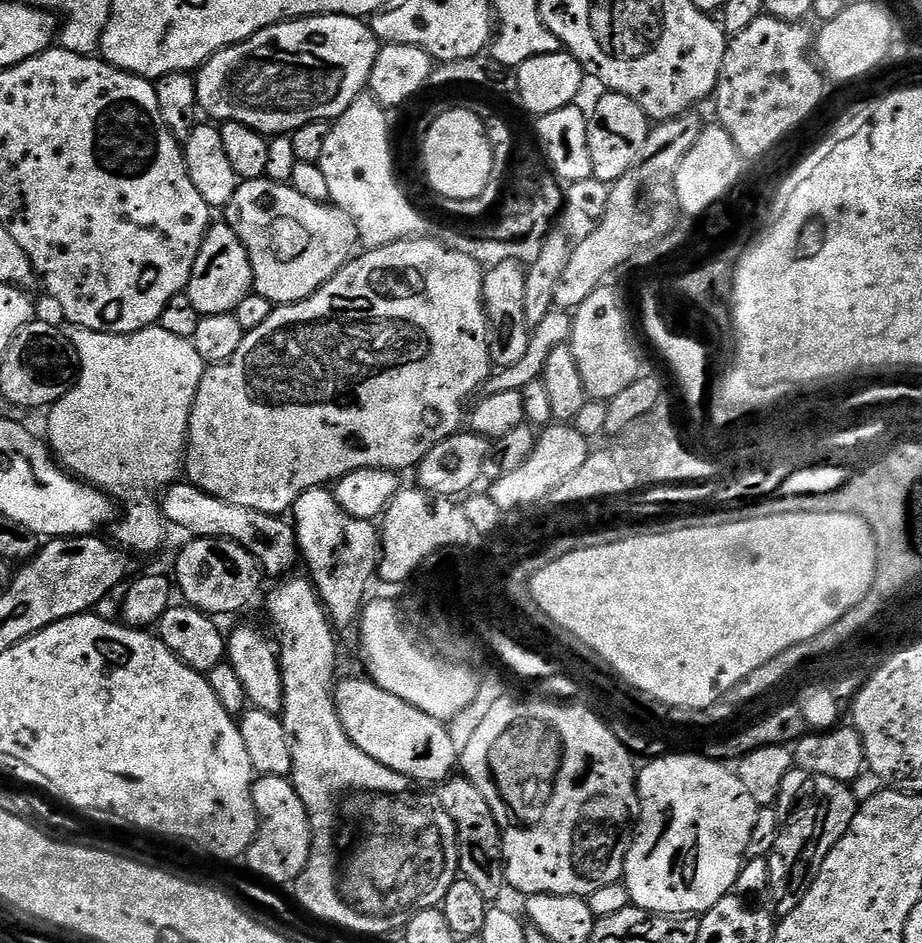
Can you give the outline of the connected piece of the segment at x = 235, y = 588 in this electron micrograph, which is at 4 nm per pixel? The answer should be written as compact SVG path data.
M201 536L199 538L192 538L187 541L189 544L181 550L176 556L176 580L174 576L174 584L180 592L184 595L183 603L189 608L197 608L200 612L206 612L213 618L221 618L220 616L228 616L231 612L240 612L252 599L256 596L256 591L260 588L260 580L262 581L262 569L260 563L252 557L238 542L233 540L219 540L218 538L210 538L209 536Z

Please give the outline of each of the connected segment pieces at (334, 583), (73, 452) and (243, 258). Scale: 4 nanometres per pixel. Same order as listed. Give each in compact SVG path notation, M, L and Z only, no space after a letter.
M327 487L311 488L292 504L290 520L296 530L299 555L308 563L307 575L316 586L320 602L333 629L348 628L357 623L366 603L364 591L377 575L381 554L381 533L371 520L354 518L338 506L335 495Z
M65 323L62 335L72 345L78 361L78 375L67 394L51 405L46 443L65 472L100 489L122 505L124 521L122 516L115 525L117 528L114 537L121 549L132 554L156 552L164 540L164 528L166 529L158 493L173 483L179 477L176 476L179 472L181 475L188 443L188 423L192 417L198 386L206 371L204 360L198 350L194 350L191 340L178 338L159 326L143 328L129 336L123 336L86 330L77 324Z
M227 222L213 223L204 236L198 258L194 258L188 279L186 295L190 302L194 302L194 310L198 310L200 317L235 313L238 302L242 302L242 298L246 298L253 288L252 263L238 234L234 234Z

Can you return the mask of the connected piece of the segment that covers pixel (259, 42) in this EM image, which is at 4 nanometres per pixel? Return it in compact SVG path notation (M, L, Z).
M306 16L298 20L285 20L283 24L275 24L258 34L254 34L248 40L235 44L229 48L215 52L202 67L195 73L196 102L201 113L204 112L209 121L238 122L242 126L250 126L250 130L261 132L266 137L291 134L296 128L306 126L310 122L335 122L340 119L347 108L368 88L368 79L372 77L378 41L371 27L359 16Z

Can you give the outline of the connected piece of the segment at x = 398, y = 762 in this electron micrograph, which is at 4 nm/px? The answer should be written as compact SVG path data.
M367 678L342 680L334 688L336 717L342 722L342 730L346 730L350 742L354 742L354 746L358 746L358 750L362 750L362 754L370 754L370 758L374 758L374 762L378 762L398 774L409 776L411 780L424 786L439 785L453 775L458 764L458 744L452 741L451 734L444 729L447 727L441 721L430 718L430 714L410 706L402 698L389 692L383 692L377 684Z

